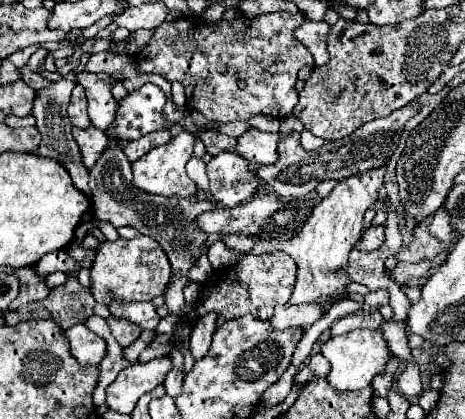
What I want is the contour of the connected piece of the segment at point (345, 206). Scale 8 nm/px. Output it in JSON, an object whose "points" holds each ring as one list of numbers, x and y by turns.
{"points":[[378,167,364,175,352,175,350,179,340,181,340,185,336,185,332,193,314,207,310,219,306,221,298,237,282,243,258,243,258,247,254,247,254,255,280,249,286,251,292,259,296,259,298,279,290,303,316,303,322,307,322,311,328,311,334,303,340,301,336,297,346,297,346,287,352,281,346,275,344,265,348,263,348,255,362,235,362,217,378,197,378,191,384,183,384,171,386,167]]}

